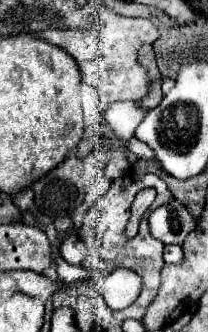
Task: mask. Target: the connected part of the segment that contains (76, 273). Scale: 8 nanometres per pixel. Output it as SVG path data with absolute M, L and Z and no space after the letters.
M57 258L56 264L59 279L67 285L70 285L77 280L86 279L93 273L92 271L87 270L80 265L70 265L69 263L65 262L63 258Z

